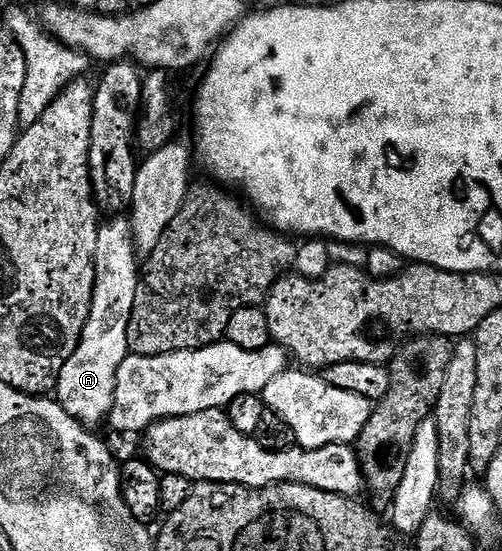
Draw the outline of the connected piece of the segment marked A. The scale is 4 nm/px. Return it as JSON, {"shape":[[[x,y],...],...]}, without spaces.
{"shape":[[[110,217],[98,228],[96,241],[96,281],[92,293],[92,309],[88,313],[88,321],[84,325],[84,333],[76,345],[76,353],[68,357],[64,369],[60,369],[60,377],[56,388],[56,401],[84,427],[98,429],[110,418],[110,410],[114,404],[116,389],[116,373],[127,355],[131,354],[128,345],[128,325],[136,305],[136,289],[140,278],[140,252],[134,246],[134,226],[126,217]]]}

